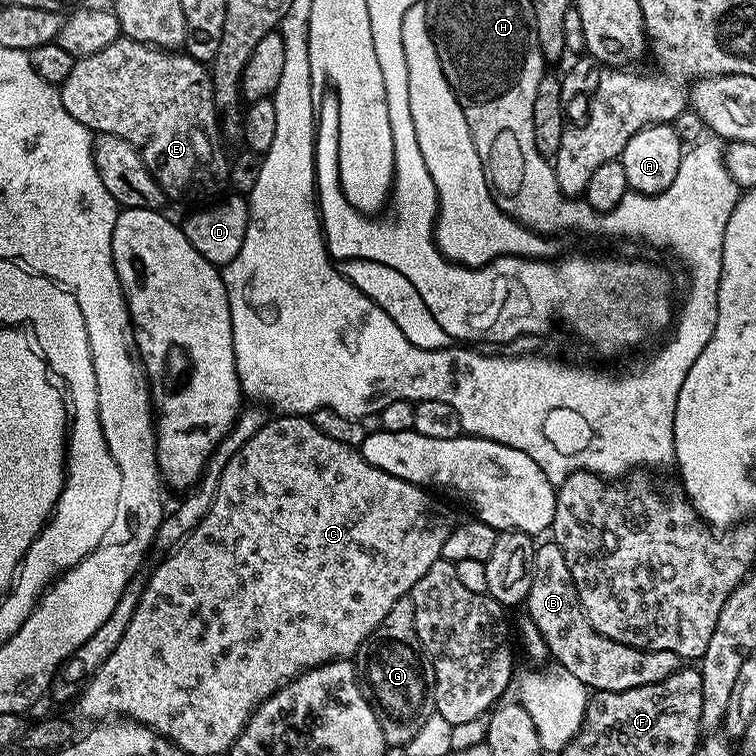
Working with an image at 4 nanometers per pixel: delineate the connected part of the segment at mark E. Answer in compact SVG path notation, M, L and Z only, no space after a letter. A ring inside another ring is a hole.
M121 35L119 40L110 42L110 46L106 46L106 50L98 50L89 56L81 56L76 61L76 65L70 70L70 74L66 77L66 82L58 85L58 91L62 98L62 106L66 106L66 110L74 118L78 118L78 122L82 122L82 126L86 126L94 134L105 132L106 134L118 134L118 138L126 138L126 142L130 142L130 146L134 146L138 150L138 154L142 158L142 162L146 162L146 166L150 170L150 174L154 174L154 178L158 182L158 186L162 186L165 197L176 200L196 200L199 196L208 196L211 192L216 192L226 180L226 156L224 160L224 152L220 149L220 128L216 125L216 115L218 109L214 102L214 90L212 89L212 73L201 61L195 60L193 56L188 55L183 50L169 50L166 48L155 48L152 44L143 44L130 37Z

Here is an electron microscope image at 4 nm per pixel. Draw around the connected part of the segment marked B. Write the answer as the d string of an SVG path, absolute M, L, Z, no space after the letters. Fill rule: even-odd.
M554 542L547 543L537 543L532 553L532 581L526 601L526 614L534 626L538 626L538 634L542 634L546 642L549 657L559 667L574 674L578 682L596 692L617 692L662 682L662 678L670 678L670 674L680 669L682 657L670 650L647 652L598 634L582 610L578 590L562 550Z

